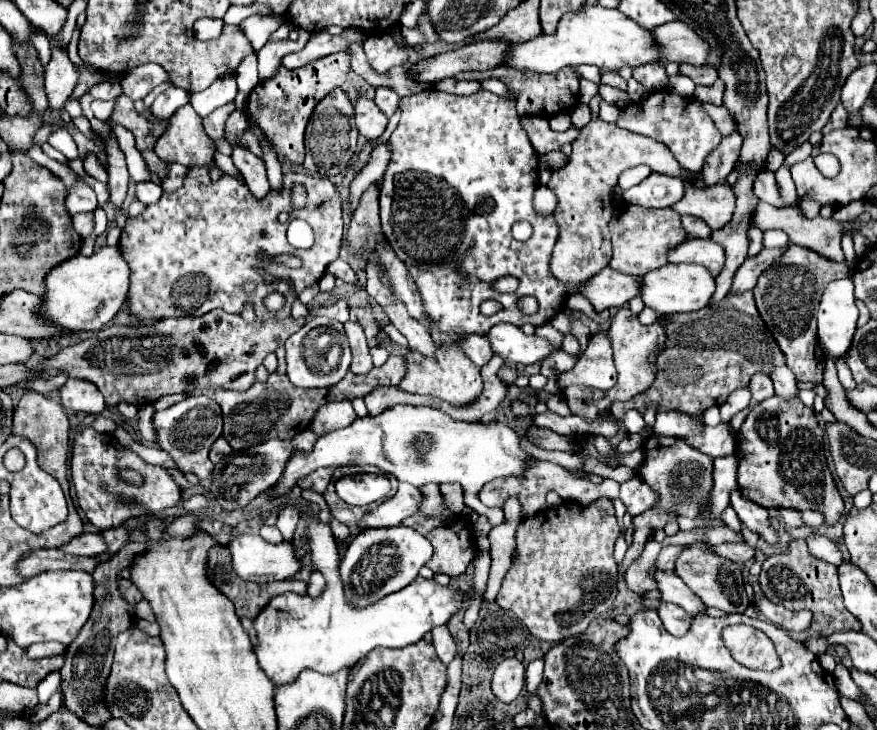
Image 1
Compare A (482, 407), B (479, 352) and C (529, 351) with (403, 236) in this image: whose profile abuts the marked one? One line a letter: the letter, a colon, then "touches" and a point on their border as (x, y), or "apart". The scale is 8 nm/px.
A: touches (478, 396)
B: touches (460, 349)
C: touches (503, 322)

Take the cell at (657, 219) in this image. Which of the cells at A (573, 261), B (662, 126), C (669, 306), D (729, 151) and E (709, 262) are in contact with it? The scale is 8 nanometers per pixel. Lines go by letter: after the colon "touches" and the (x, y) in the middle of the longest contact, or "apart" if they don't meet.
A: touches (610, 235)
B: apart
C: touches (654, 269)
D: apart
E: touches (672, 248)

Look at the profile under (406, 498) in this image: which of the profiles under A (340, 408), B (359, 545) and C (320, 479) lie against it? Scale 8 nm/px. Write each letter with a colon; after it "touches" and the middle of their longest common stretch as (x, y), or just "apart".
A: apart
B: touches (381, 526)
C: apart

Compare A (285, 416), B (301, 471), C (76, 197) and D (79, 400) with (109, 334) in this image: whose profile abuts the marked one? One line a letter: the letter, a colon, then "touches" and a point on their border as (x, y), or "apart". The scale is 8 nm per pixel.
A: touches (236, 390)
B: apart
C: apart
D: touches (94, 385)

